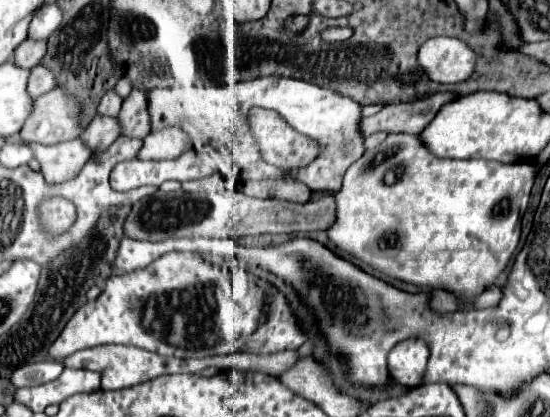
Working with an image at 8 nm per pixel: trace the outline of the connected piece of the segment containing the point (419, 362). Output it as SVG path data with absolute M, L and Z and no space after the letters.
M423 339L401 341L391 349L387 357L389 375L405 387L421 385L427 369L427 359L429 359L429 347Z

